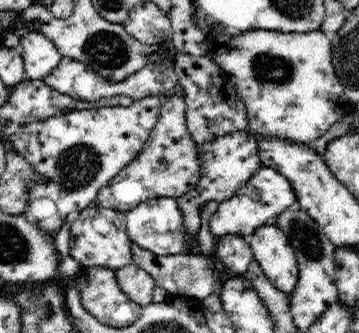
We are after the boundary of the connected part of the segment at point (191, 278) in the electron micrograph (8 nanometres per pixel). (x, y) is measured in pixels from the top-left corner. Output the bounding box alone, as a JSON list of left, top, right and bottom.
[132,243,220,302]

